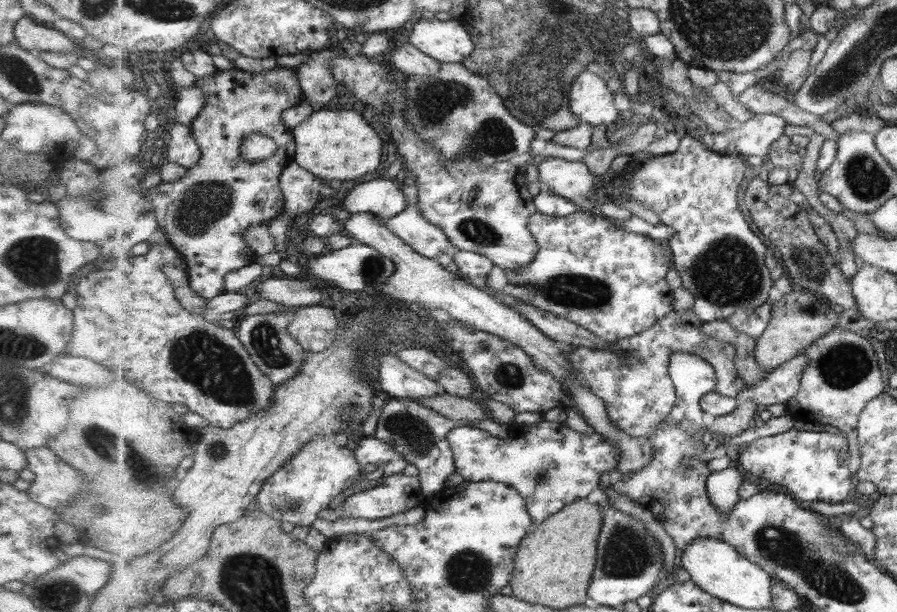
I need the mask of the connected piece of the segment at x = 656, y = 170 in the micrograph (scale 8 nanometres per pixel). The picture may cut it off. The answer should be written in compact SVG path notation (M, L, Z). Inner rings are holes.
M687 134L681 138L677 150L645 160L629 162L623 195L627 200L639 200L661 217L661 224L673 228L675 234L667 240L673 251L673 266L683 277L682 286L695 295L693 309L702 322L725 321L739 312L755 312L769 300L773 278L765 266L765 242L751 230L751 224L745 220L739 210L739 186L745 178L748 162L740 154L714 152L701 140Z

